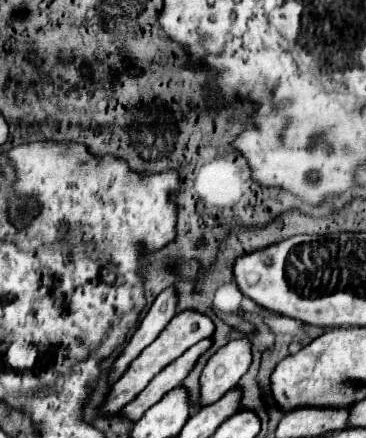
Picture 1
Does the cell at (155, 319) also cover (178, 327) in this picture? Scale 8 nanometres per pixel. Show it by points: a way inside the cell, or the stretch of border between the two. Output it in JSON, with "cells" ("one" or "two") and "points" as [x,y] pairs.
{"cells":"two","points":[[112,385],[124,375],[130,363],[150,343],[154,342],[154,339],[160,335],[179,312]]}

